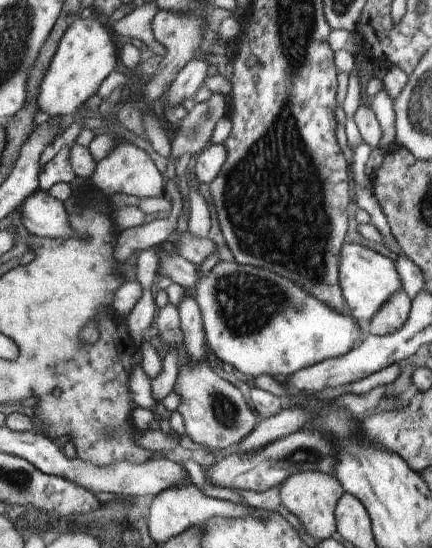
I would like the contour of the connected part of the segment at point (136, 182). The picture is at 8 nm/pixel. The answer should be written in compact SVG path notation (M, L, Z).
M115 138L114 146L109 153L95 162L93 173L89 178L105 197L120 193L136 198L152 198L164 193L160 175L144 150L136 147L132 142Z

